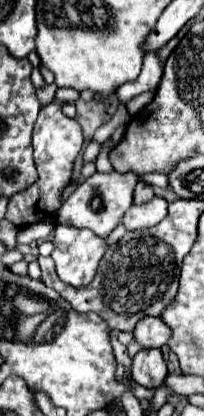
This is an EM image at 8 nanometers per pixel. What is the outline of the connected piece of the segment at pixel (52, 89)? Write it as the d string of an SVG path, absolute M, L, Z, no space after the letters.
M55 83L46 85L43 88L36 89L37 98L39 99L39 102L43 106L46 106L46 105L52 103L57 89L58 89L58 87L57 87L57 85L55 85Z

